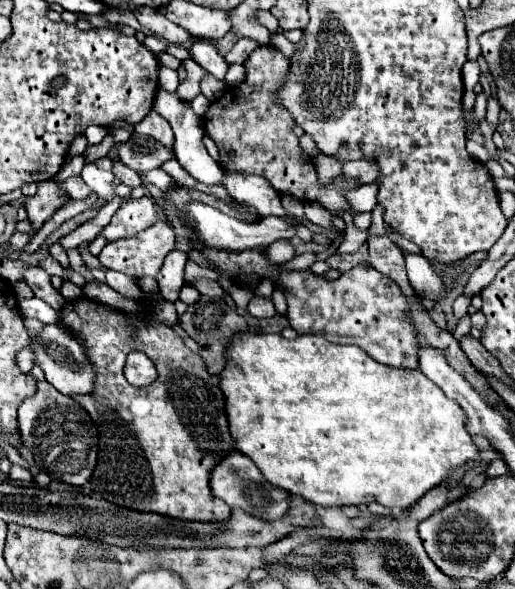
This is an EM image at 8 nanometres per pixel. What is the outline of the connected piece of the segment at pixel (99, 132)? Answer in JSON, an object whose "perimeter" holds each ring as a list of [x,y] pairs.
{"perimeter":[[[89,126],[89,128],[85,130],[85,136],[87,136],[89,144],[99,144],[99,142],[105,138],[107,132],[109,132],[107,128],[101,128],[101,126]]]}

